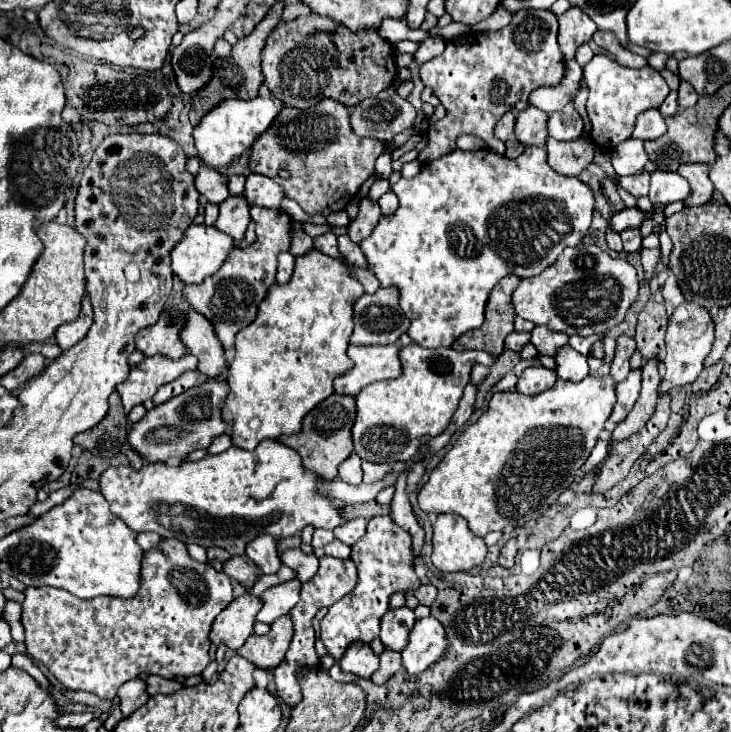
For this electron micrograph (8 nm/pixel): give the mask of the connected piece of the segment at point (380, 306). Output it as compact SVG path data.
M394 287L388 289L378 289L376 293L368 295L364 293L356 303L354 303L354 331L350 337L352 345L388 345L396 343L402 333L408 329L408 317L402 313L398 305L398 291Z

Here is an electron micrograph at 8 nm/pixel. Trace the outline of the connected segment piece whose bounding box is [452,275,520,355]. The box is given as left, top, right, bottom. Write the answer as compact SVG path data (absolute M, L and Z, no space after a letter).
M516 275L504 277L490 293L490 301L486 303L486 323L480 329L464 333L454 341L452 349L482 349L492 355L500 355L504 351L504 341L514 331L514 307L512 293L518 287L520 279Z

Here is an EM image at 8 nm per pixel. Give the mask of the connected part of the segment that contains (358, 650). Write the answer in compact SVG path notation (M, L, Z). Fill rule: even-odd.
M352 643L342 661L338 661L344 673L350 673L358 679L370 679L372 673L378 669L380 661L378 655L370 649L370 645L364 643Z

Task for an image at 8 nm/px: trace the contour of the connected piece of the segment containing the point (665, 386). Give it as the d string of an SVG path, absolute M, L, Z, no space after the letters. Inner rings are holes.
M682 303L674 309L674 315L668 321L666 329L666 351L664 351L664 379L660 383L660 391L670 391L676 385L694 383L700 371L704 369L704 359L708 357L714 345L714 319L710 311L694 303Z

